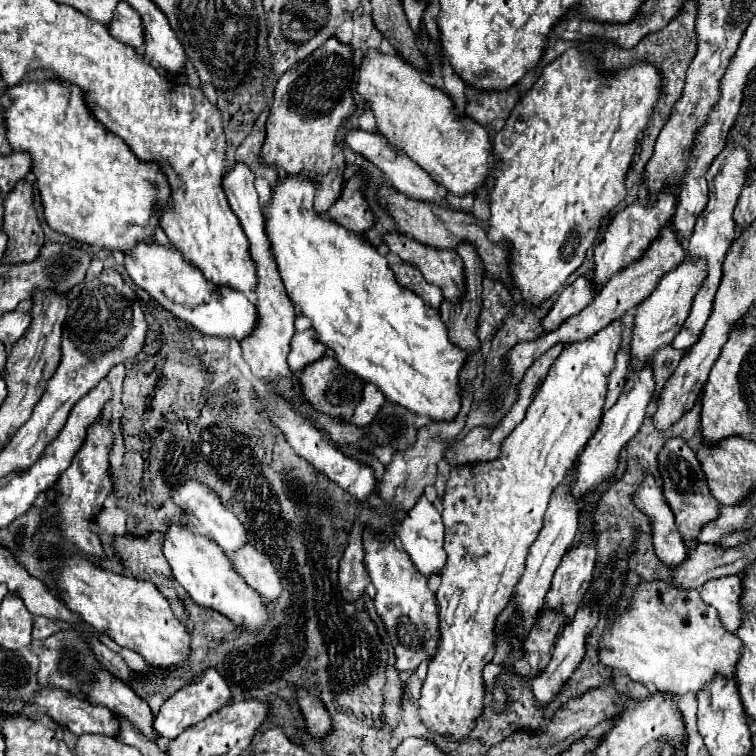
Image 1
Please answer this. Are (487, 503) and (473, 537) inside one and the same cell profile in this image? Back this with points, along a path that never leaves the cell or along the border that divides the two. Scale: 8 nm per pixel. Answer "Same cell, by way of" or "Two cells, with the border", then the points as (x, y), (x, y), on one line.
Same cell, by way of (482, 512)

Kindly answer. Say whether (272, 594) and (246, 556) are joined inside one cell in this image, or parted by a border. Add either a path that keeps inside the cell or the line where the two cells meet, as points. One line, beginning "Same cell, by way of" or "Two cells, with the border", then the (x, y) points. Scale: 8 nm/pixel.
Same cell, by way of (259, 575)

